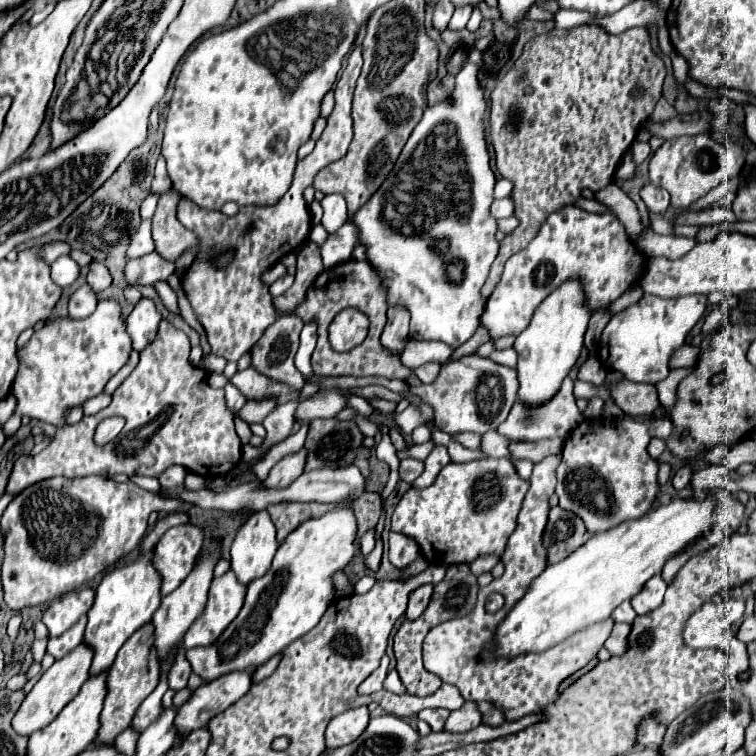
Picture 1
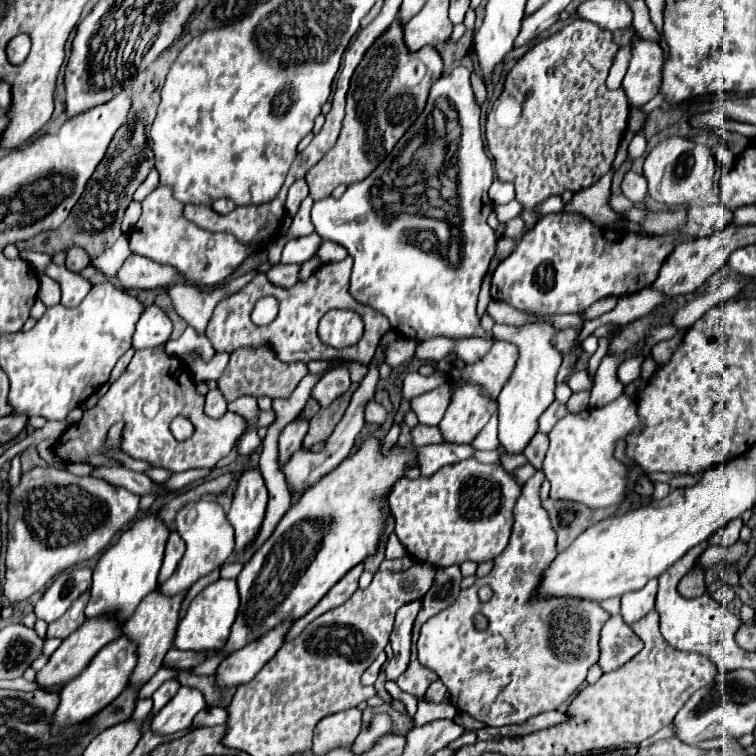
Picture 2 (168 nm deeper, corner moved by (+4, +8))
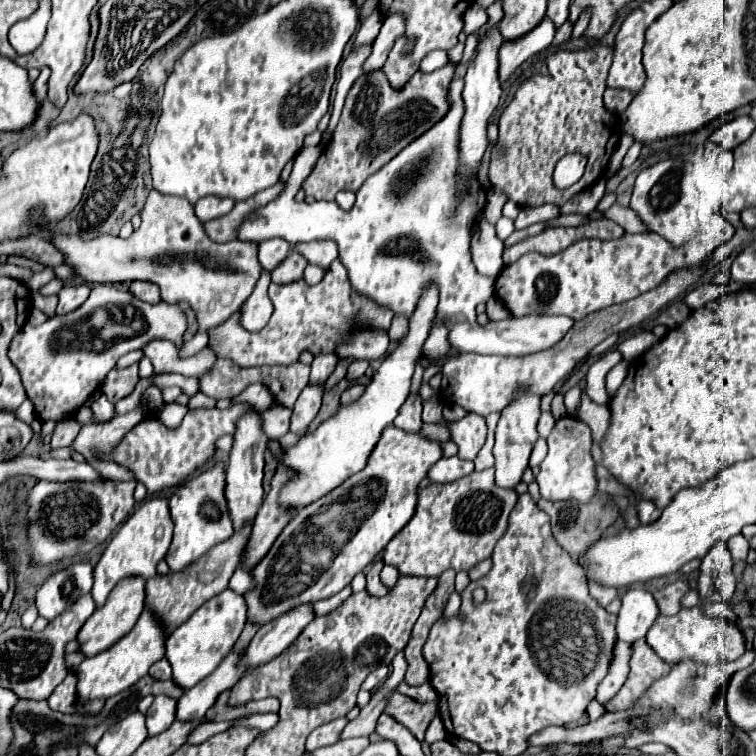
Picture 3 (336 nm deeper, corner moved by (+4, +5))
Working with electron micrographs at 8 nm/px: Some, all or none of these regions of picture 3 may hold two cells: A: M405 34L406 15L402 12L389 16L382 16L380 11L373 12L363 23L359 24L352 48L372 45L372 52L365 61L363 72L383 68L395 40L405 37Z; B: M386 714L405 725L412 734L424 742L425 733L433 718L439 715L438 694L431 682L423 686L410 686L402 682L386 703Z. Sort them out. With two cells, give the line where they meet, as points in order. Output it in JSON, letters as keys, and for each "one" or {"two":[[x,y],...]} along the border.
{"A":{"two":[[384,16],[382,25],[372,44]]},"B":{"two":[[397,692],[407,694],[421,701],[437,700]]}}

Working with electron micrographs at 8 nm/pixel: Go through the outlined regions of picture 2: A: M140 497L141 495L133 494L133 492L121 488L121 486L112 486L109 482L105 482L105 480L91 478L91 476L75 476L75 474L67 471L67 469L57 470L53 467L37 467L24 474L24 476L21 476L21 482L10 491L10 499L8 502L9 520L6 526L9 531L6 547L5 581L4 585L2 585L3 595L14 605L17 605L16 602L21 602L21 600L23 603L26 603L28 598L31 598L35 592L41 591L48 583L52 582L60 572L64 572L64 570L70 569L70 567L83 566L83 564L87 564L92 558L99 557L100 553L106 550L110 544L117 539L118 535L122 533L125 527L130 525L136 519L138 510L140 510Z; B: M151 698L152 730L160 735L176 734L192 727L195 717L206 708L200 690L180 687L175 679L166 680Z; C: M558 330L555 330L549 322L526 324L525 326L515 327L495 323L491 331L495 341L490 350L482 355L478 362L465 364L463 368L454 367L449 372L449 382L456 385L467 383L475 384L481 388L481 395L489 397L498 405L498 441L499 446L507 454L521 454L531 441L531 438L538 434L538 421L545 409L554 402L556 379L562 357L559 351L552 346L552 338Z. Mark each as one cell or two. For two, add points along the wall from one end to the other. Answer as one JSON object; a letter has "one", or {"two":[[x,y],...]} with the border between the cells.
{"A":"one","B":{"two":[[180,687],[167,702],[154,716]]},"C":{"two":[[495,340],[499,338],[508,341],[517,348],[514,368],[500,389],[497,400]]}}

